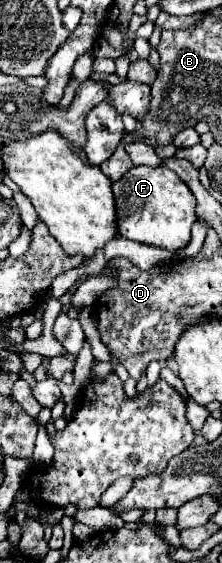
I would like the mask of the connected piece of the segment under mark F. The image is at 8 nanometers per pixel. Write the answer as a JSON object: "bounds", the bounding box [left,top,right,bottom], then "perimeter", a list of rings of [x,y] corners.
{"bounds":[113,166,195,250],"perimeter":[[[135,166],[121,180],[113,182],[113,198],[117,212],[117,234],[147,246],[181,250],[189,244],[191,226],[195,224],[195,196],[187,184],[167,166]]]}

